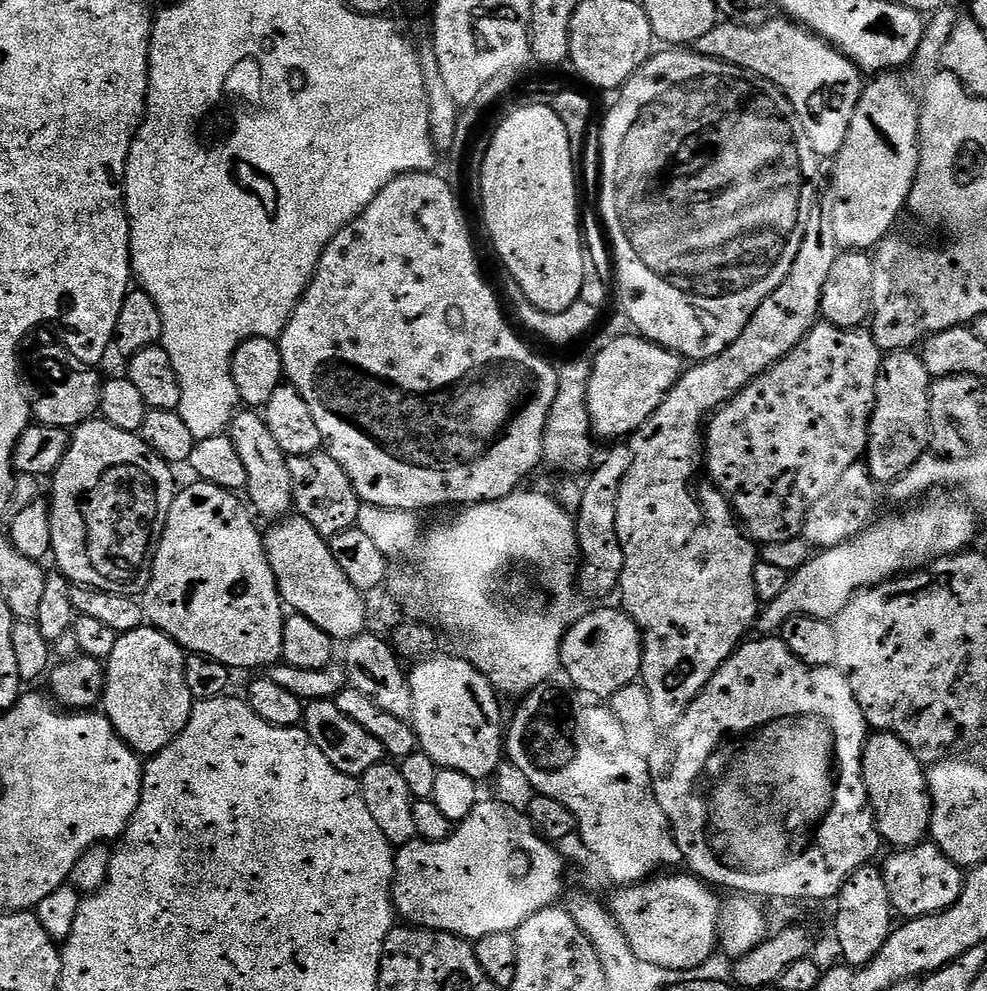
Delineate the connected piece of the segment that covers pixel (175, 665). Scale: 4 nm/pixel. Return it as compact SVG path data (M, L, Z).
M151 626L125 632L116 637L114 654L110 654L106 662L102 712L108 717L118 735L141 757L157 756L163 748L170 746L170 742L174 742L174 738L178 738L178 734L182 734L182 730L186 730L190 722L194 701L190 694L190 686L186 686L185 659L185 649L166 633Z

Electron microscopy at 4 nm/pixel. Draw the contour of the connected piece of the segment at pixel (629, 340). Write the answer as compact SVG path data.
M639 334L612 340L592 364L588 383L588 409L593 437L607 442L631 437L662 406L666 394L680 380L681 357L661 344L653 344Z

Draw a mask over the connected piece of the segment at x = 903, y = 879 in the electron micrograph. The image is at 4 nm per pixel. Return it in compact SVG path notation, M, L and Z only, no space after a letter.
M925 842L913 848L902 848L891 853L882 871L886 878L886 890L890 894L890 902L901 917L933 916L945 912L958 898L964 889L965 873L960 865L955 864L938 845Z

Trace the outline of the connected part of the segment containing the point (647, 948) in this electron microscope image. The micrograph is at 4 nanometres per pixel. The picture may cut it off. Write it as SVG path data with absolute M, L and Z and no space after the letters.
M668 874L617 891L620 893L610 900L610 911L644 965L688 974L691 968L702 967L711 958L712 951L717 951L722 900L695 875L664 875Z

